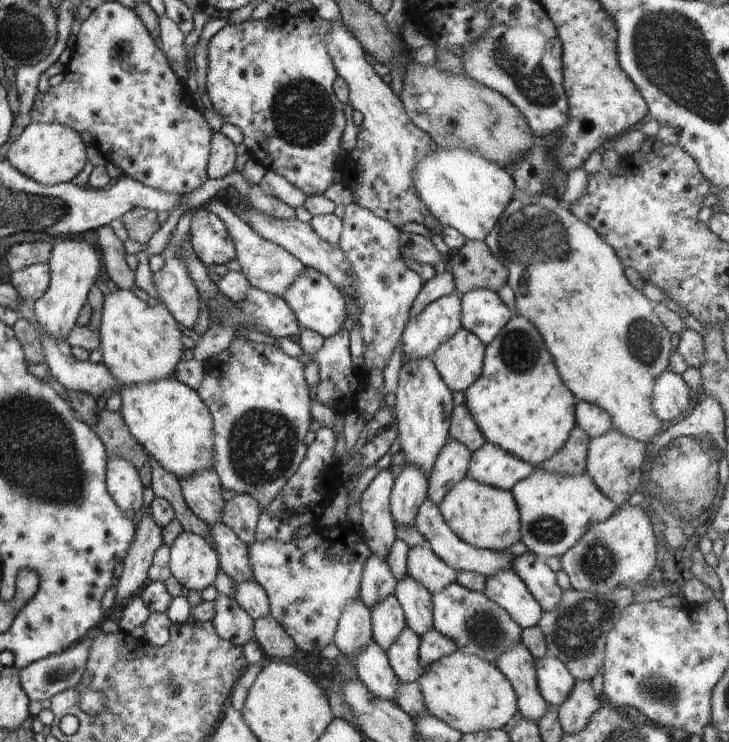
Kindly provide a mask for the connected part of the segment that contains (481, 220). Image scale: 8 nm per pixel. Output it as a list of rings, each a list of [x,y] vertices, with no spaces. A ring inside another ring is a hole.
[[[438,146],[435,151],[426,153],[413,166],[411,180],[417,196],[424,202],[428,211],[439,221],[442,227],[454,228],[465,239],[479,242],[485,241],[486,236],[496,227],[504,208],[512,201],[514,196],[518,195],[518,190],[512,178],[502,166],[461,147],[444,149]]]

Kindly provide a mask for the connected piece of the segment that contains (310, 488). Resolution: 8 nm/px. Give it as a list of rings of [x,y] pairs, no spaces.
[[[322,427],[316,432],[316,440],[307,448],[304,460],[296,473],[284,484],[276,499],[259,517],[255,541],[277,539],[288,543],[296,538],[297,529],[318,522],[326,506],[331,504],[337,490],[346,483],[347,473],[342,472],[342,464],[335,451],[337,439],[331,428]]]

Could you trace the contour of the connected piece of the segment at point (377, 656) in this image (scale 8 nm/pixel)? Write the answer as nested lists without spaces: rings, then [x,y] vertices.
[[[374,640],[362,649],[353,664],[358,671],[359,680],[382,699],[394,701],[400,680],[391,668],[387,652]]]

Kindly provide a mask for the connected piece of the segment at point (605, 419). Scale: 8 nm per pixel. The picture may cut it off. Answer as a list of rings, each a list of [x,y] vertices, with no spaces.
[[[587,401],[576,402],[575,422],[590,439],[603,436],[614,428],[610,414],[596,404]]]

